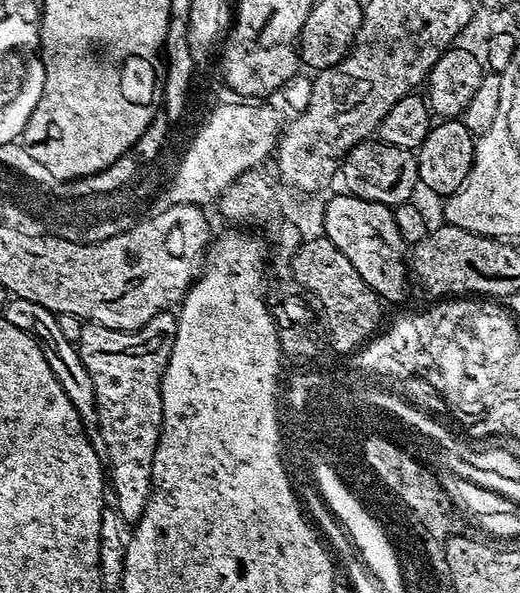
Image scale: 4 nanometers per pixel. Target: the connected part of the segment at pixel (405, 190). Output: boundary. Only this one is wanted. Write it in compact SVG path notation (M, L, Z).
M377 137L368 138L365 142L355 145L346 153L340 165L339 179L345 182L344 190L348 194L359 197L363 201L375 201L376 203L390 205L407 203L414 198L413 190L418 190L419 187L417 157L412 151L399 149L399 145L387 145Z

